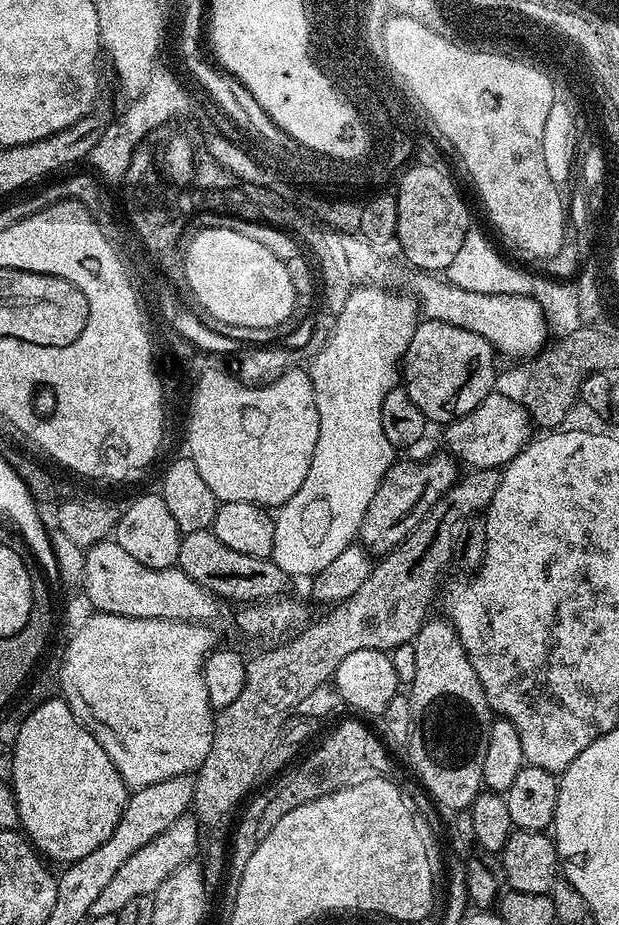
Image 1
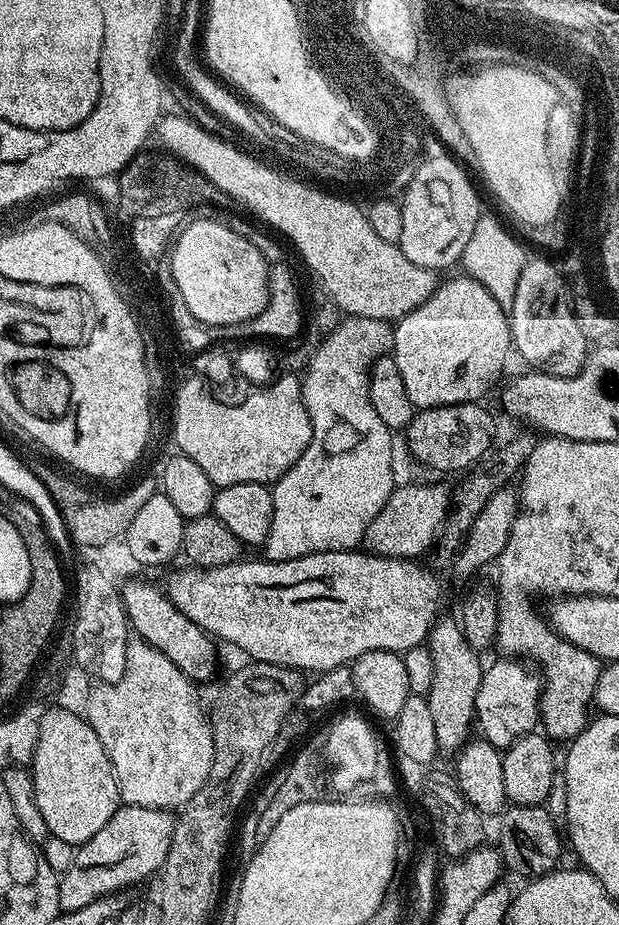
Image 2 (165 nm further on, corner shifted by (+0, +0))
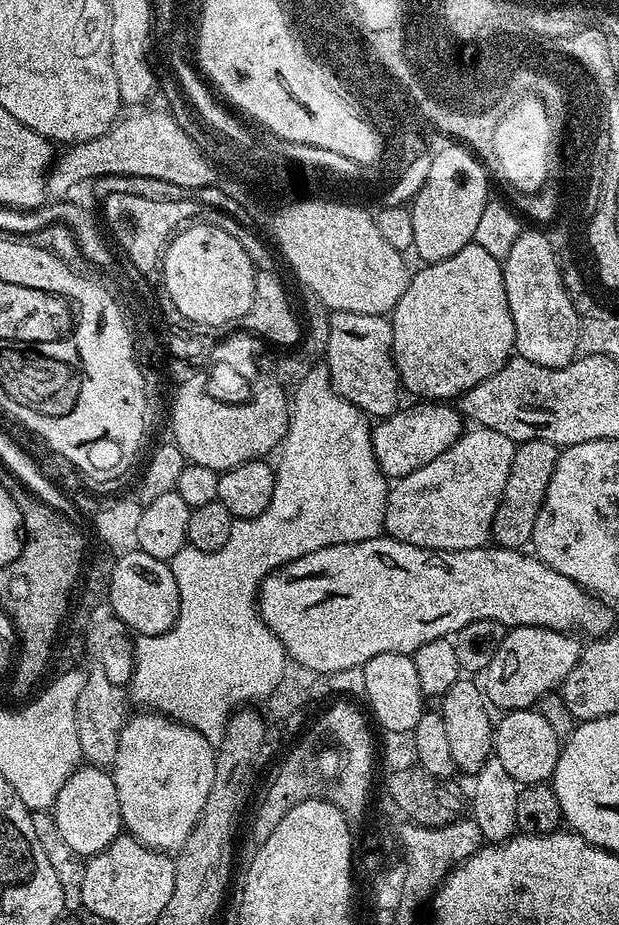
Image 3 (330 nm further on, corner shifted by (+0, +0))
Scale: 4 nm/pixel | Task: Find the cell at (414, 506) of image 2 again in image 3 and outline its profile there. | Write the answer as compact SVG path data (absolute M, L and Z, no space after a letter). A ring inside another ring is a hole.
M479 426L469 427L454 442L454 446L450 446L450 450L438 454L434 462L426 462L426 466L399 477L389 487L384 532L398 542L430 550L453 552L485 547L492 535L495 512L502 502L517 445L517 441L506 438L506 434L498 434L498 430Z

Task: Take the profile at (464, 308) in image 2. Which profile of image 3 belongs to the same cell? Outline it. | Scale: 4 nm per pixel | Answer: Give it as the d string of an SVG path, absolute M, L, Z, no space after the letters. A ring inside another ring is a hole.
M475 242L467 244L465 248L458 250L458 254L454 254L442 262L437 264L425 263L423 267L424 269L417 276L415 273L409 279L402 298L398 298L396 307L390 313L392 357L396 359L396 369L400 371L400 383L407 391L409 388L416 395L416 398L424 402L448 402L453 398L463 396L466 390L478 386L478 382L486 382L486 378L490 378L490 374L498 374L498 370L502 370L502 366L512 359L516 347L514 318L510 318L510 306L506 302L506 286L504 285L504 270L501 261L496 260L494 254L486 254L486 250L482 250L482 246L478 246Z

